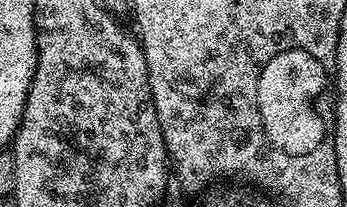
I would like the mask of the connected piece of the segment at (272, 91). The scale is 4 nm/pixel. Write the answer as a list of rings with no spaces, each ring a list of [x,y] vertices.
[[[285,53],[277,57],[271,65],[263,67],[261,85],[255,87],[253,111],[259,139],[271,147],[271,139],[291,153],[309,151],[321,137],[321,125],[315,121],[317,117],[307,107],[309,97],[321,85],[321,67],[303,53]]]

